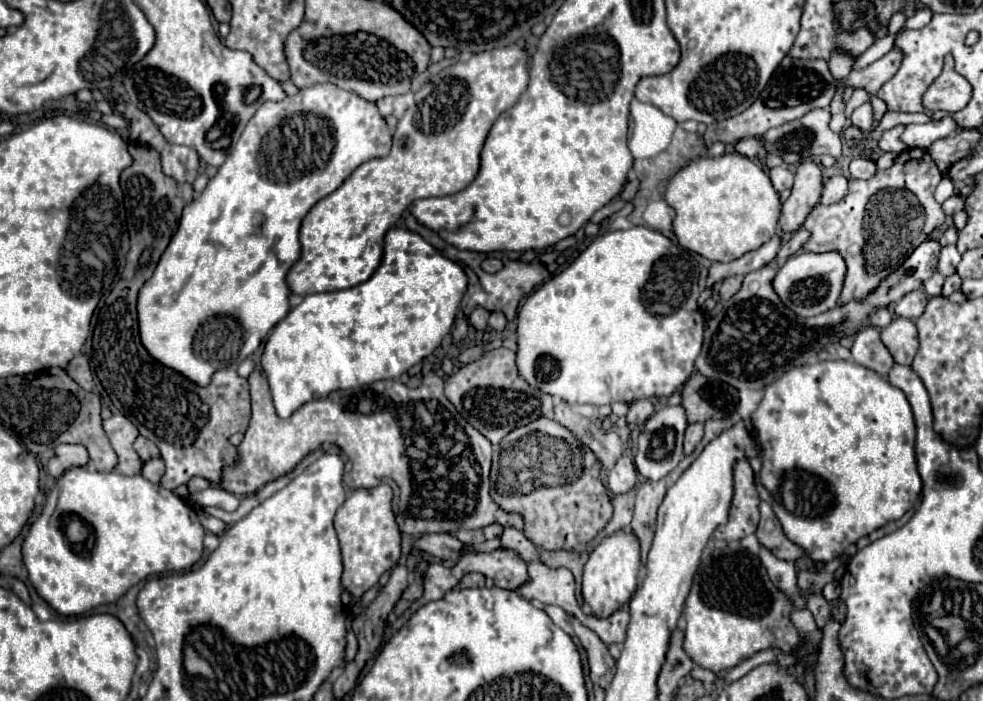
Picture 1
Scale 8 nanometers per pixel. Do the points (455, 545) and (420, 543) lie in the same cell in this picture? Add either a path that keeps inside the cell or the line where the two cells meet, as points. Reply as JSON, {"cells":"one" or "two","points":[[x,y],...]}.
{"cells":"one","points":[[434,541]]}

